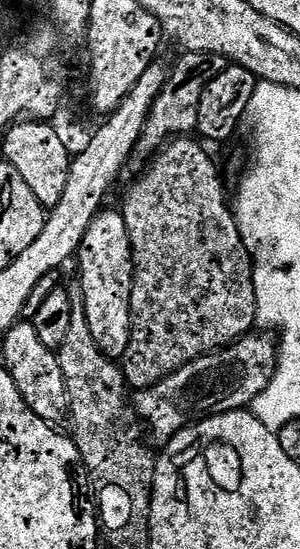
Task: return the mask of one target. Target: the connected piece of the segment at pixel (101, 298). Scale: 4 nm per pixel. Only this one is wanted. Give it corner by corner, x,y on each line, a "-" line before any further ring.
101,210
90,223
75,263
81,267
79,287
85,302
87,326
90,327
102,354
112,361
120,361
129,345
133,319
129,316
129,303
133,289
133,247
127,222
120,211

